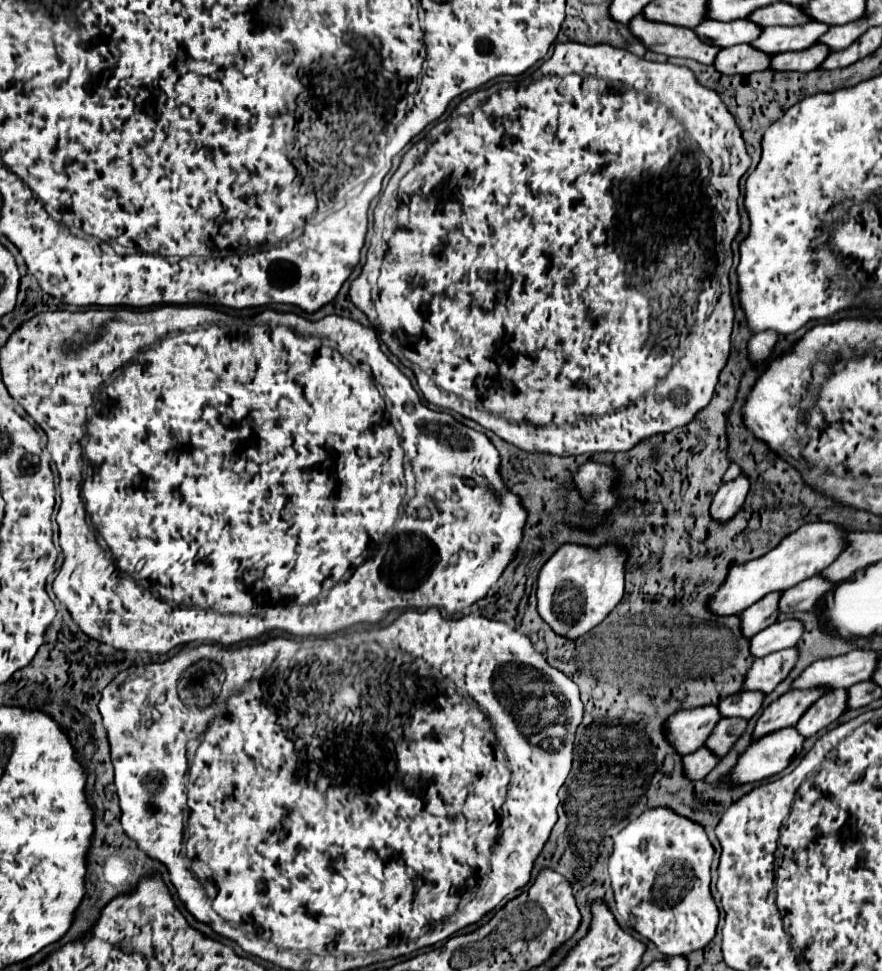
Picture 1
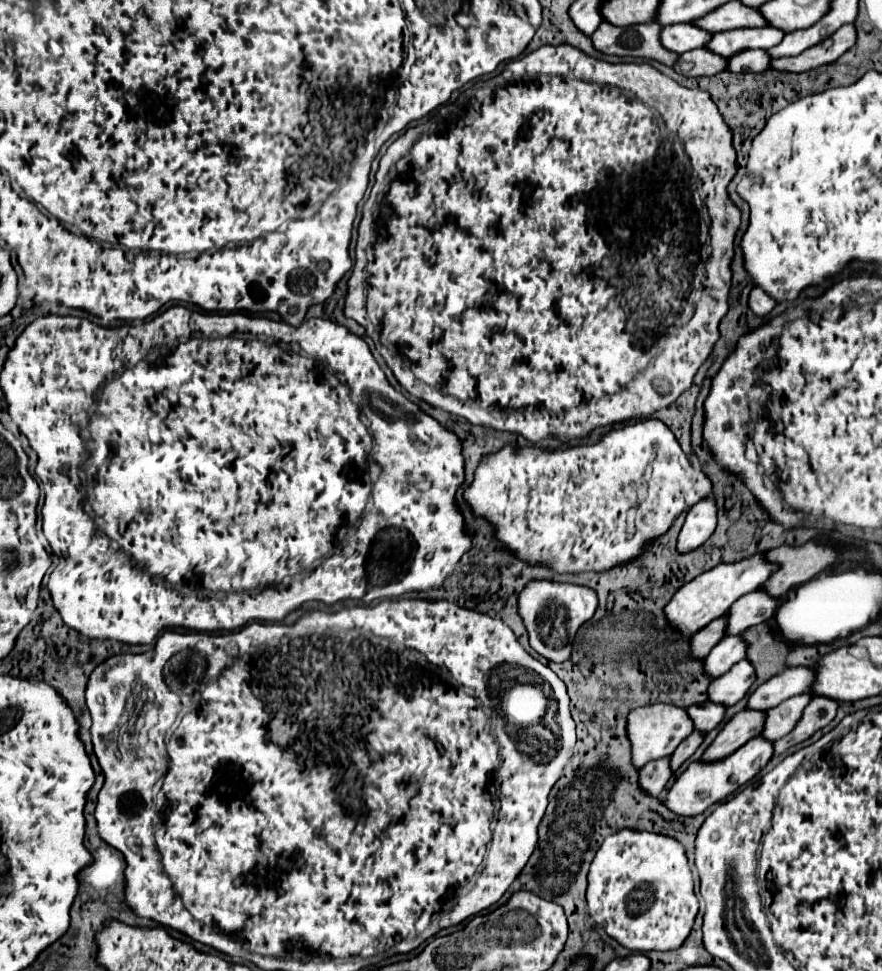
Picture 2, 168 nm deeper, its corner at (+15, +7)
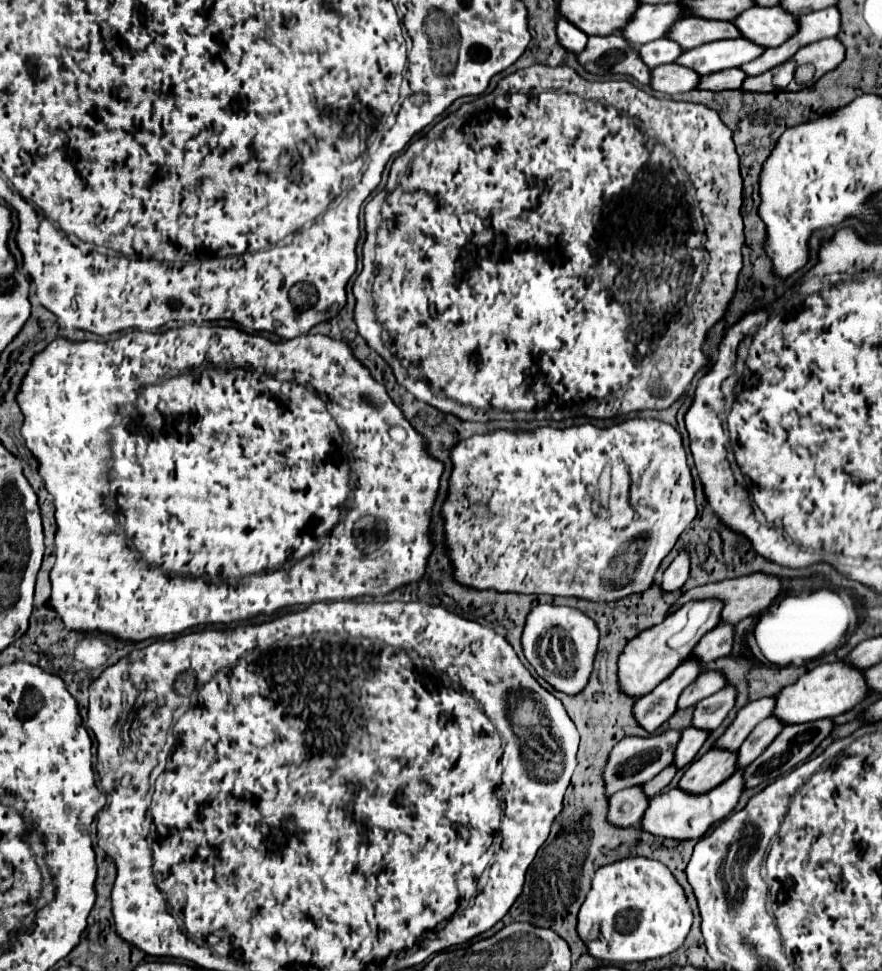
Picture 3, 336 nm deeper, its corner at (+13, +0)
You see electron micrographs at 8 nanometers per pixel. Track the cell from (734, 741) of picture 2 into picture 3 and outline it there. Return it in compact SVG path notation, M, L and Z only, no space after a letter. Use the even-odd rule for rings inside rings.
M709 750L685 770L683 778L679 780L679 788L693 796L711 792L735 772L735 756L737 752Z

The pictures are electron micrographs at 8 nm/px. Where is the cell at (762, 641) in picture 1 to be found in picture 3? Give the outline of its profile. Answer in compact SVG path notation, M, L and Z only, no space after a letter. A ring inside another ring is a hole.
M707 672L707 674L699 674L695 678L693 684L689 684L677 702L677 710L685 710L689 706L695 706L697 702L701 702L703 698L719 692L725 686L723 676L719 676L719 672Z

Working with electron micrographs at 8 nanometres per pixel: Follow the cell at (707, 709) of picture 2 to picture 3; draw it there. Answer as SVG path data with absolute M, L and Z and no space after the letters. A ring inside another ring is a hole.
M691 726L685 728L681 732L681 740L679 740L677 748L675 748L673 766L675 768L683 768L683 766L691 764L691 760L695 758L695 754L699 752L699 748L703 746L707 736L709 736L709 732L695 732Z

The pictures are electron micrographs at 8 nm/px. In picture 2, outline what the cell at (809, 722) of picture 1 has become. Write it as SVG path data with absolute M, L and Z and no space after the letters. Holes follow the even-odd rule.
M801 693L795 697L789 697L787 701L779 703L777 707L767 711L767 723L763 729L763 737L769 737L771 741L777 741L785 737L801 719L805 705L813 699L811 693Z

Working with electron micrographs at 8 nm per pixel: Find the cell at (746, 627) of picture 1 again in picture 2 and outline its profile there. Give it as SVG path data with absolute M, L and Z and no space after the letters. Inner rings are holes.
M723 615L715 621L711 621L707 627L703 627L701 631L697 631L693 637L691 637L691 645L693 645L693 651L691 655L693 657L699 657L699 659L705 659L709 655L709 651L725 637L725 631L727 631L727 623L729 623L729 615Z

